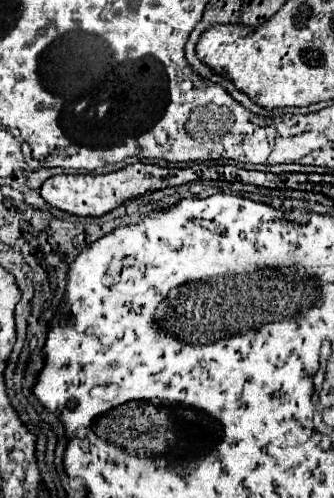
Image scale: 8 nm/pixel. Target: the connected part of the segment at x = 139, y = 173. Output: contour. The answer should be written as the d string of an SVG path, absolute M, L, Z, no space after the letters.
M132 163L120 171L112 171L106 175L56 175L48 181L44 181L40 195L50 207L56 207L60 211L68 211L78 217L98 217L104 215L116 207L120 207L126 199L144 195L146 191L156 191L164 189L174 183L174 173L176 169L166 169L158 165L148 165L148 163Z

